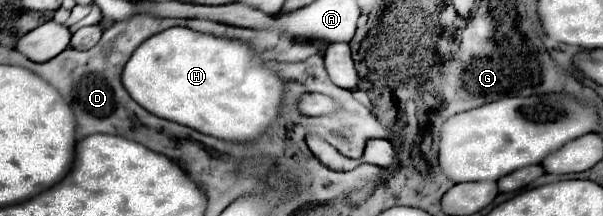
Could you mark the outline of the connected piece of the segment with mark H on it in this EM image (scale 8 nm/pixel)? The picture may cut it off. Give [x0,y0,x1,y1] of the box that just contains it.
[121,27,283,143]

